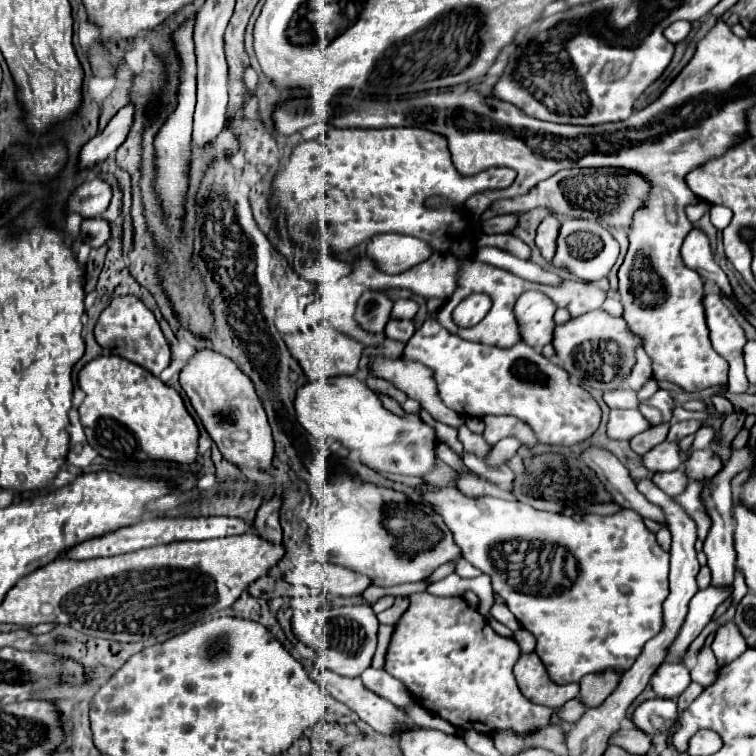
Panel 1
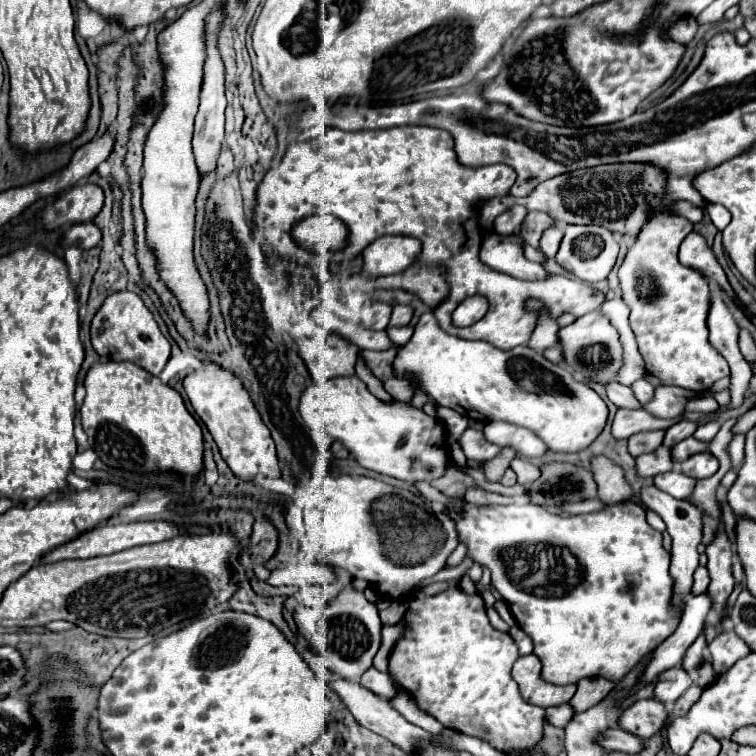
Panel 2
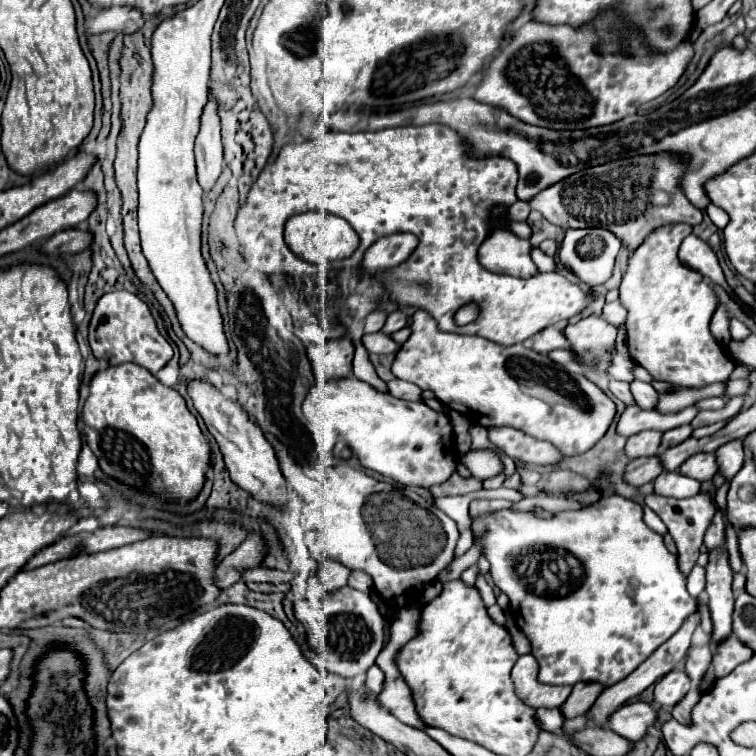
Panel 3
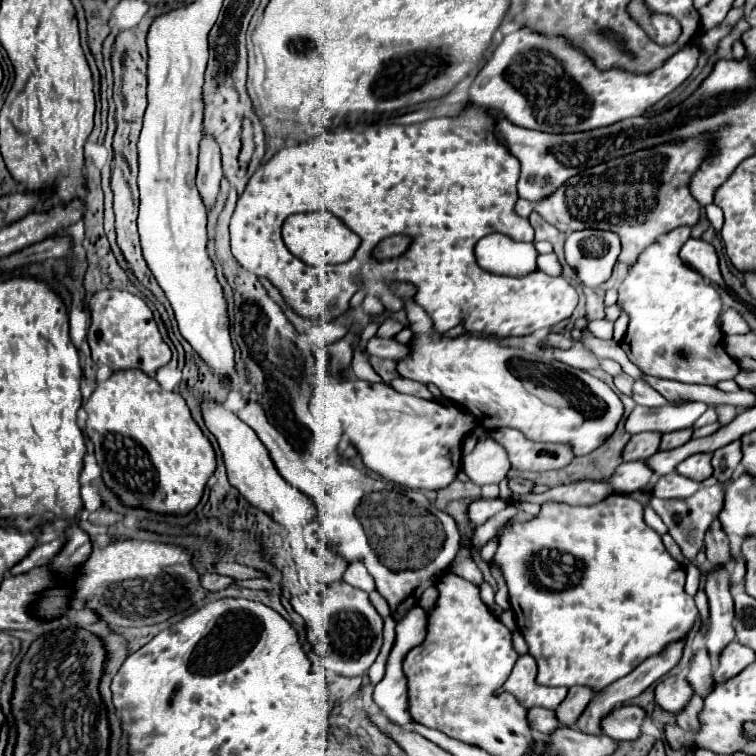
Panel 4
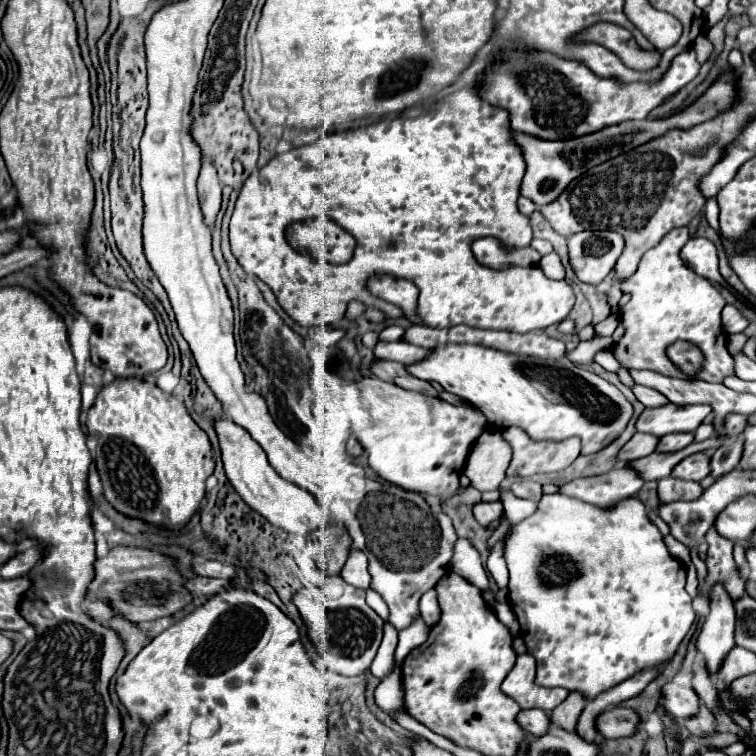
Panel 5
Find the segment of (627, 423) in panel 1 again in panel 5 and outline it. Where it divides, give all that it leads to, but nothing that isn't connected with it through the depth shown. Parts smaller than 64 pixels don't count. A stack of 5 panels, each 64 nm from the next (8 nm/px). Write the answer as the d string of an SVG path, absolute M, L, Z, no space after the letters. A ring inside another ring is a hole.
M668 402L660 408L644 408L634 426L636 432L648 432L658 438L672 432L694 432L710 412L708 404L676 406Z

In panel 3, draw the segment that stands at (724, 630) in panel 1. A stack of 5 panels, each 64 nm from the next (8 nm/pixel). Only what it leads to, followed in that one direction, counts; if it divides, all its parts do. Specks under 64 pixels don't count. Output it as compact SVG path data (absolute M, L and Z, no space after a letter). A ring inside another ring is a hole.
M730 634L726 640L722 640L720 644L714 646L712 670L714 670L716 678L728 676L728 672L732 672L732 668L736 664L742 664L744 660L750 660L752 654L754 652L746 644L742 644L740 640L736 640L734 634Z

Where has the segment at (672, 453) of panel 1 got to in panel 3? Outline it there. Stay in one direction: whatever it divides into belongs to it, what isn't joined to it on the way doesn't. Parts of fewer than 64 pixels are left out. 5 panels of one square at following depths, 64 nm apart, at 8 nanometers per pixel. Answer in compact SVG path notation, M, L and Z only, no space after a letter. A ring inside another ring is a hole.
M658 454L656 456L642 456L642 458L636 458L636 460L630 460L628 472L624 474L624 478L632 486L642 486L642 484L654 480L662 472L664 472L664 466L662 466Z

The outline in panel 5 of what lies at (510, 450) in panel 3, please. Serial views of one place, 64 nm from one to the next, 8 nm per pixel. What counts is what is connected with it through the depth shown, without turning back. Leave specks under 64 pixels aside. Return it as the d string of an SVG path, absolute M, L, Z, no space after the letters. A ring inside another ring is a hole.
M520 428L502 430L502 438L512 446L512 462L508 466L508 476L514 476L514 470L522 470L522 476L560 472L544 468L568 468L580 454L580 440L568 438L562 442L552 440L532 440Z

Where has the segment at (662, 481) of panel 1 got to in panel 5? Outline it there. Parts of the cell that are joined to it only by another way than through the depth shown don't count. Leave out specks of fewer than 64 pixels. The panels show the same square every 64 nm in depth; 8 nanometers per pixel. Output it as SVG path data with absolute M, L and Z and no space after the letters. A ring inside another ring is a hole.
M664 478L658 482L658 498L660 502L676 502L676 500L696 500L700 496L702 486L692 480L680 480L680 478Z

